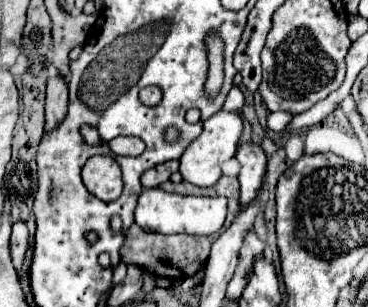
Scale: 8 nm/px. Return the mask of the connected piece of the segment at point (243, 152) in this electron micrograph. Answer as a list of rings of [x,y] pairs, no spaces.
[[[251,141],[239,143],[235,157],[241,163],[239,181],[241,181],[241,207],[243,207],[255,197],[257,189],[263,185],[263,177],[267,171],[267,157],[263,149]]]

